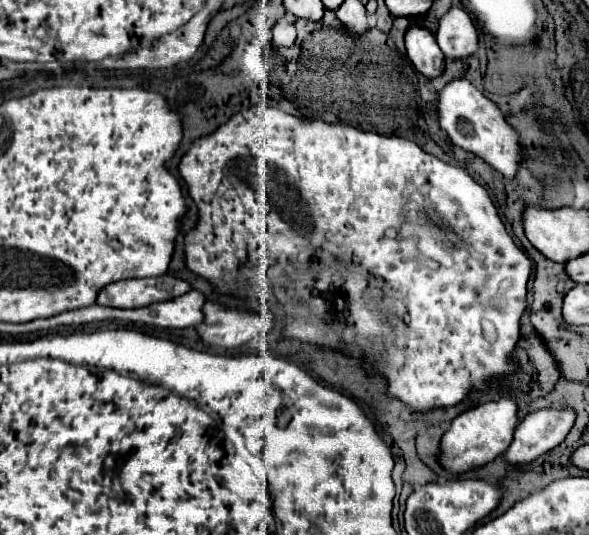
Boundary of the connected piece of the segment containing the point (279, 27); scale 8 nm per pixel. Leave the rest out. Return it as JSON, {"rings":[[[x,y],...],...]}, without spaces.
{"rings":[[[281,18],[281,20],[277,20],[271,26],[271,38],[273,38],[273,44],[275,46],[291,46],[295,42],[295,38],[297,38],[295,26]]]}

